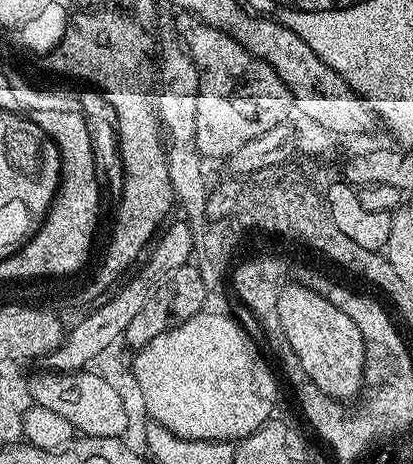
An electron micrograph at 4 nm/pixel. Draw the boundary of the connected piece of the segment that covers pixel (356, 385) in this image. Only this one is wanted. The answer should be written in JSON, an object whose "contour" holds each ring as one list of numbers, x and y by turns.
{"contour":[[290,281,281,288,278,301,277,326,282,329,285,346,299,358,304,372,312,382,328,396,339,401,357,400,363,390,363,371,365,369,365,345,355,322,347,314,342,313,331,301,320,293,313,292,295,281]]}

